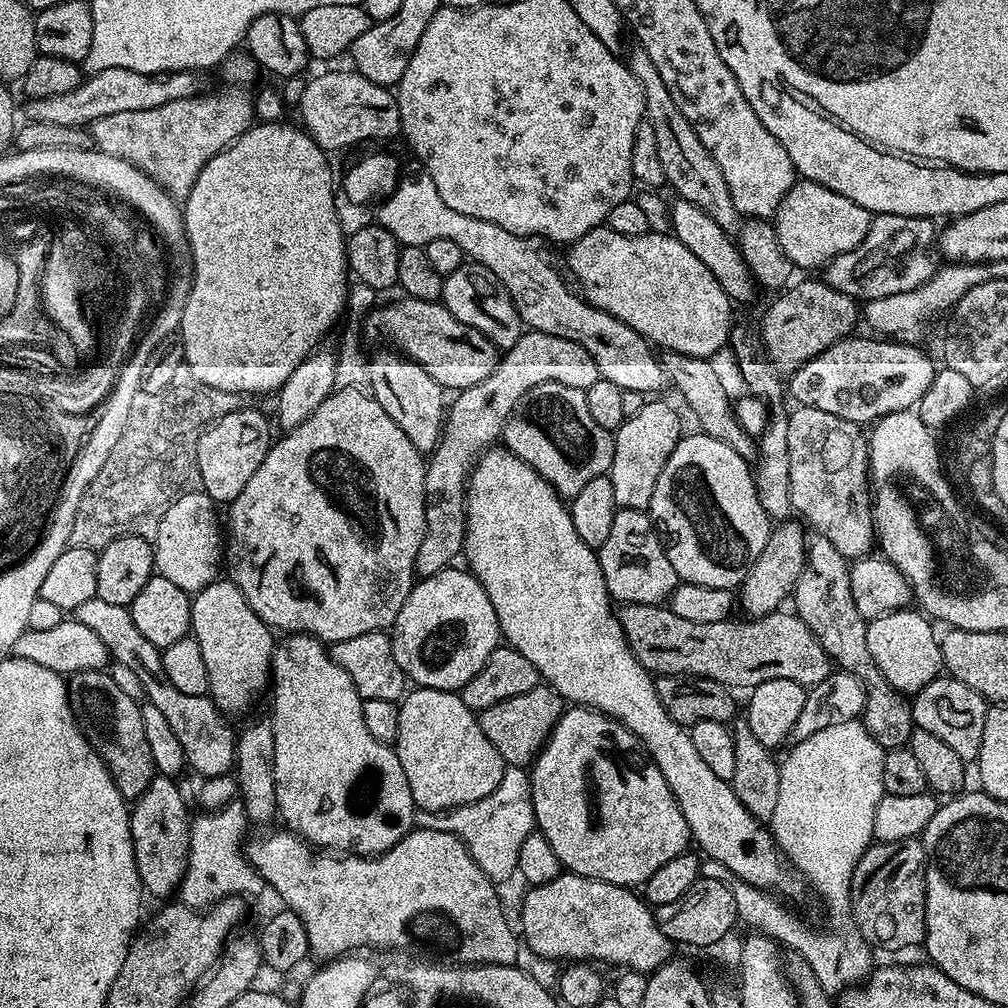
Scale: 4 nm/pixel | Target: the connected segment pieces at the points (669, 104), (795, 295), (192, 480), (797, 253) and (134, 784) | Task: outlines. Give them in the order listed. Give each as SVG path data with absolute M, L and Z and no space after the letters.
M639 46L633 48L633 52L626 56L626 63L642 86L646 122L654 126L658 159L662 161L662 174L667 187L672 187L679 199L694 202L694 206L698 206L702 214L714 218L714 222L718 222L724 232L739 233L742 217L734 206L734 198L730 198L730 186L726 186L726 178L722 178L718 162L714 162L710 150L702 146L698 134L694 134L694 126L682 118L682 110L674 106L674 98L670 98L670 90L666 90L666 82L662 82L662 74L658 74L658 66L654 66L650 54L646 54L646 50Z
M820 278L795 284L777 295L780 297L769 306L764 321L758 324L768 359L788 374L840 340L849 339L857 331L856 320L858 324L858 304L852 297L834 290Z
M187 366L174 374L170 386L158 394L140 392L134 402L130 402L130 415L126 418L126 430L122 430L122 438L118 438L114 450L110 450L110 458L106 458L102 470L98 470L98 478L90 482L86 494L82 494L82 502L78 506L78 514L74 514L74 526L70 530L69 545L74 548L85 548L94 553L114 542L114 538L123 536L155 537L156 528L162 522L171 504L183 495L197 491L201 487L200 471L196 461L196 451L200 435L215 420L226 418L226 414L234 414L243 408L259 408L265 414L277 411L277 397L272 394L260 394L255 397L242 392L227 392L214 386L206 386Z
M800 178L792 185L786 198L782 198L774 217L774 227L778 242L782 250L786 250L786 258L790 258L793 266L820 270L838 254L854 250L854 246L866 238L872 218L873 213L858 206L858 202L850 202L850 198L842 198L842 194L826 186Z
M104 670L71 673L66 683L72 707L78 710L88 741L107 764L114 786L118 786L125 800L134 802L158 774L146 742L146 730L142 727L140 704L124 693Z

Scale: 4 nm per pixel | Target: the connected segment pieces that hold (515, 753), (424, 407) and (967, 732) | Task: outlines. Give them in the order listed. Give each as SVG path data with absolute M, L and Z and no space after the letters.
M545 684L526 691L506 702L495 703L479 713L478 722L490 744L499 752L508 766L527 767L544 747L558 718L564 709L564 700L556 691Z
M395 350L389 352L380 352L376 357L372 356L368 361L369 380L367 387L370 389L370 395L402 426L402 434L414 442L414 446L421 454L431 454L435 451L440 441L440 433L444 430L444 417L446 415L446 389L422 366L418 366L415 361L409 360L404 354Z
M941 674L920 692L911 697L913 725L922 730L930 730L937 738L942 738L946 746L950 746L958 758L972 762L980 755L982 746L982 729L986 726L986 714L990 704L978 690L970 690L966 682L958 682L958 678Z

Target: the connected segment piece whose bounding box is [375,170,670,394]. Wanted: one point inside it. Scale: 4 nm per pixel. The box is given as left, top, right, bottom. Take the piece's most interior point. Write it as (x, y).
(417, 215)

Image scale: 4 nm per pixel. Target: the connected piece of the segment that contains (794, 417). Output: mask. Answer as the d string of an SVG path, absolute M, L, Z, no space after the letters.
M797 405L788 416L787 437L793 511L849 560L869 555L876 540L876 526L872 515L868 439L861 425L826 410Z

